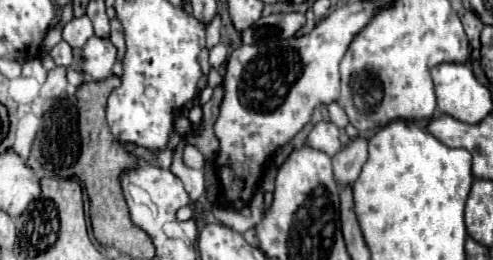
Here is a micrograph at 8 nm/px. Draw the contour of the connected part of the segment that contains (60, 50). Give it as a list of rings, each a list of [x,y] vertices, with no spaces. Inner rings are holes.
[[[57,43],[49,55],[53,57],[55,65],[61,65],[61,67],[69,67],[71,65],[71,59],[73,59],[73,49],[67,45],[67,43]]]

